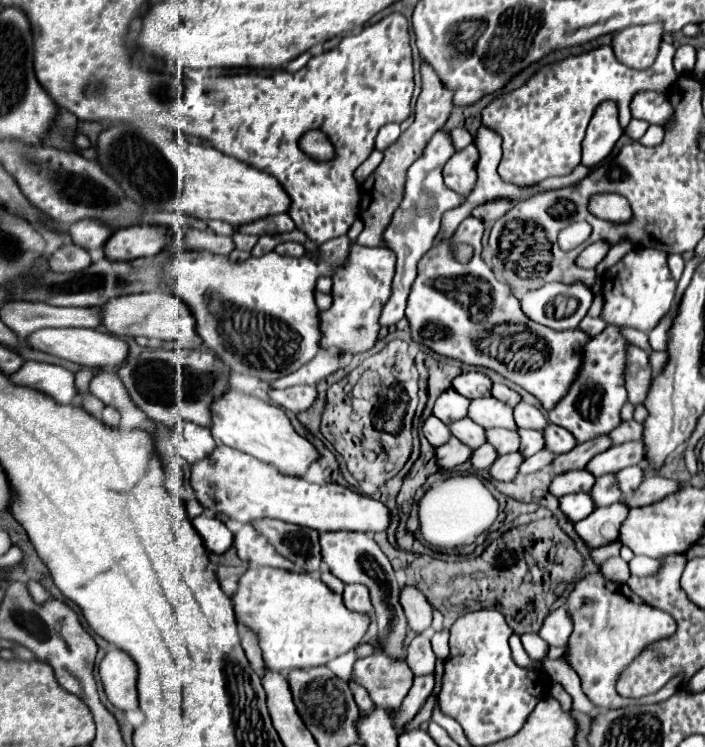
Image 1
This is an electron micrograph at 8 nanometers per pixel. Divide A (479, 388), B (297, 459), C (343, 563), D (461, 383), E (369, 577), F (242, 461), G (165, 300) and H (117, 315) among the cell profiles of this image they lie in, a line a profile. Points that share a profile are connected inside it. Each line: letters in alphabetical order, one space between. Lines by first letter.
A D
B
C E
F
G H

